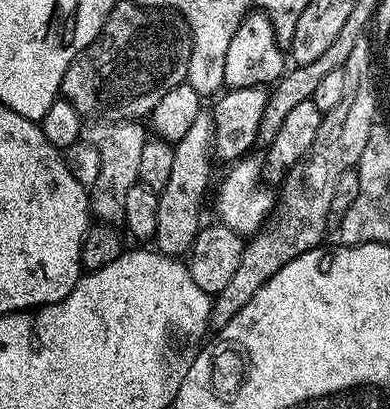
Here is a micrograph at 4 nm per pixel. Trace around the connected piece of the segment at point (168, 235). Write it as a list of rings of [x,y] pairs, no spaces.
[[[202,110],[180,141],[174,144],[174,163],[170,182],[158,193],[158,226],[154,237],[155,251],[164,256],[183,257],[191,249],[202,227],[200,207],[212,180],[214,165],[214,126],[212,113]]]

